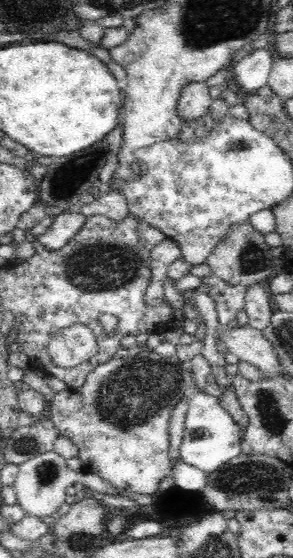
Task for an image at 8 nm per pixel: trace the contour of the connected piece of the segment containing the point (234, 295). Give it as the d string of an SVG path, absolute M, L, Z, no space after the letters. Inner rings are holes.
M211 274L202 278L202 284L208 285L208 296L216 303L220 324L230 323L245 308L248 287L230 285L220 277Z

